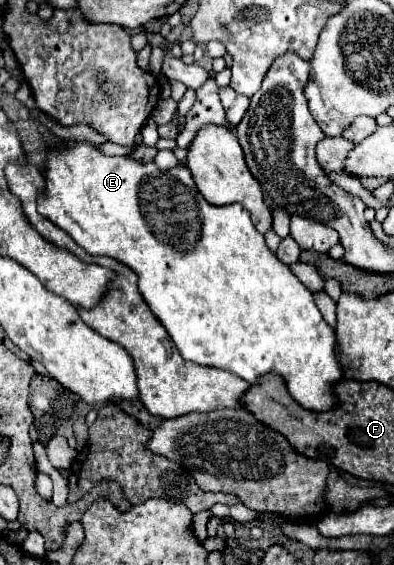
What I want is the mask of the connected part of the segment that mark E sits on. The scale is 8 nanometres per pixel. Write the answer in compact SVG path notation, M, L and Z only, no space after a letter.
M86 141L76 143L74 149L64 147L64 149L50 151L46 155L44 179L46 179L44 191L36 199L40 215L44 215L52 223L56 223L60 229L64 229L88 253L92 253L92 255L108 255L108 257L128 265L138 275L138 289L140 289L144 301L148 303L150 311L164 325L164 329L168 331L168 335L172 337L174 345L178 347L178 351L182 353L182 357L186 361L194 361L194 363L200 363L200 365L206 365L206 367L220 367L220 369L232 371L234 375L240 375L250 385L258 383L260 375L264 375L268 371L276 371L276 373L280 373L286 379L290 395L294 395L294 399L302 407L314 409L314 411L324 411L324 407L332 407L332 399L328 399L328 383L334 383L336 379L342 377L340 365L338 365L336 355L334 355L334 341L336 341L334 329L322 319L322 315L320 315L320 311L318 311L318 307L314 303L314 295L300 283L300 279L290 271L290 267L284 265L266 247L264 235L256 231L254 223L250 221L250 213L244 207L240 207L240 205L224 205L224 207L210 205L200 195L200 191L196 189L194 179L190 175L190 169L184 167L184 165L176 165L172 169L160 171L154 161L140 163L134 157L106 157L98 149L98 145L86 143Z

